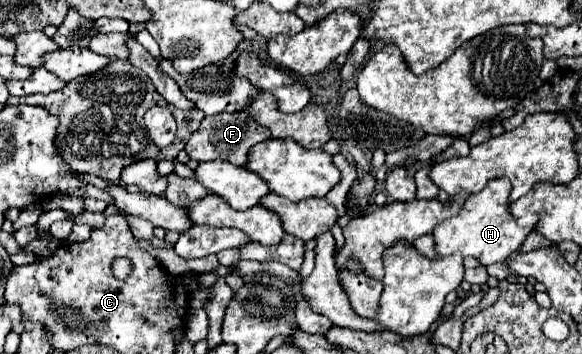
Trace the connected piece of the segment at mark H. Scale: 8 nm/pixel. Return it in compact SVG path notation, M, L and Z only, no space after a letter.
M506 177L488 181L486 189L470 195L468 201L462 205L460 215L450 217L450 219L438 223L438 227L434 227L432 233L436 239L438 255L442 257L442 255L460 251L464 257L476 257L482 265L492 265L492 263L506 261L506 257L512 251L520 249L520 245L528 237L528 233L536 227L538 215L532 215L530 219L514 217L508 209L510 207L508 195L510 195L510 179L506 179Z

